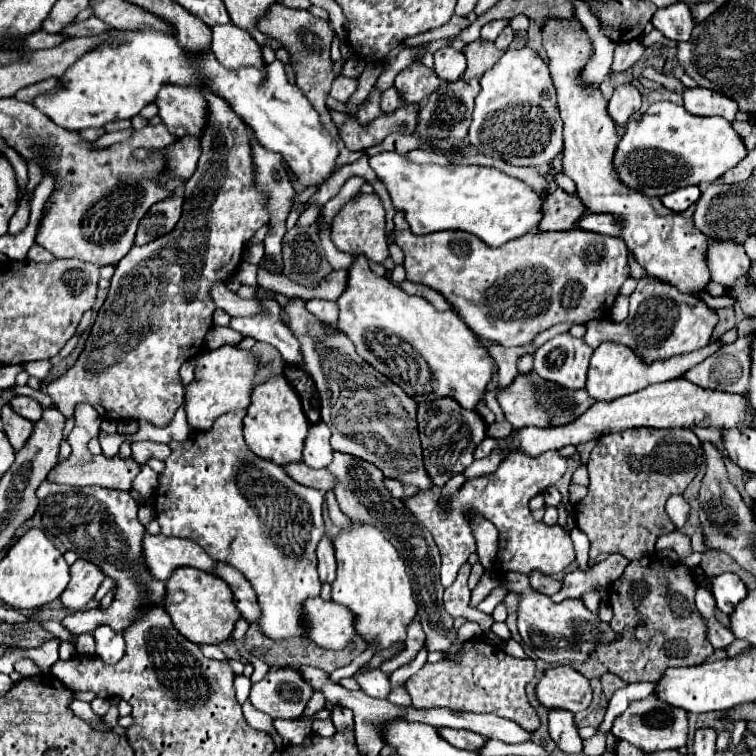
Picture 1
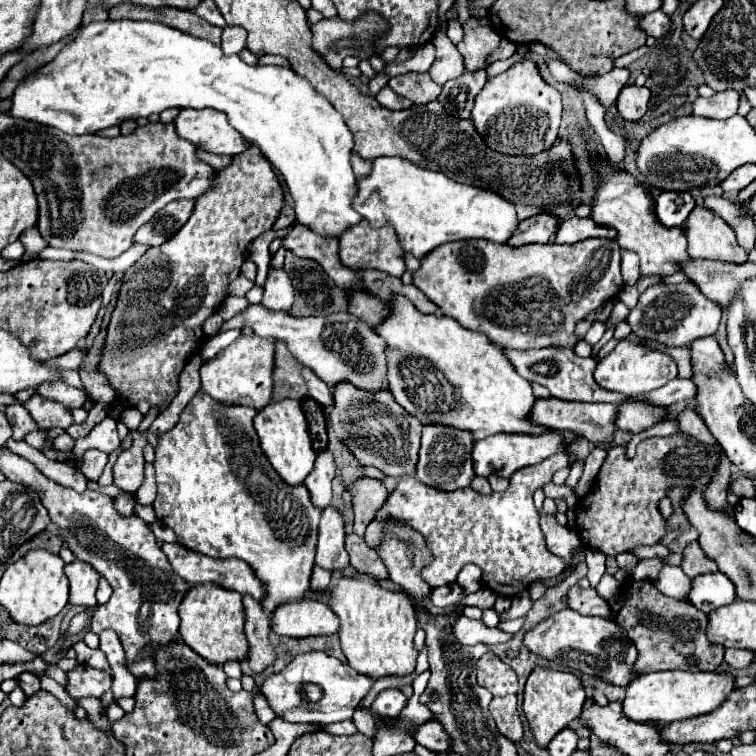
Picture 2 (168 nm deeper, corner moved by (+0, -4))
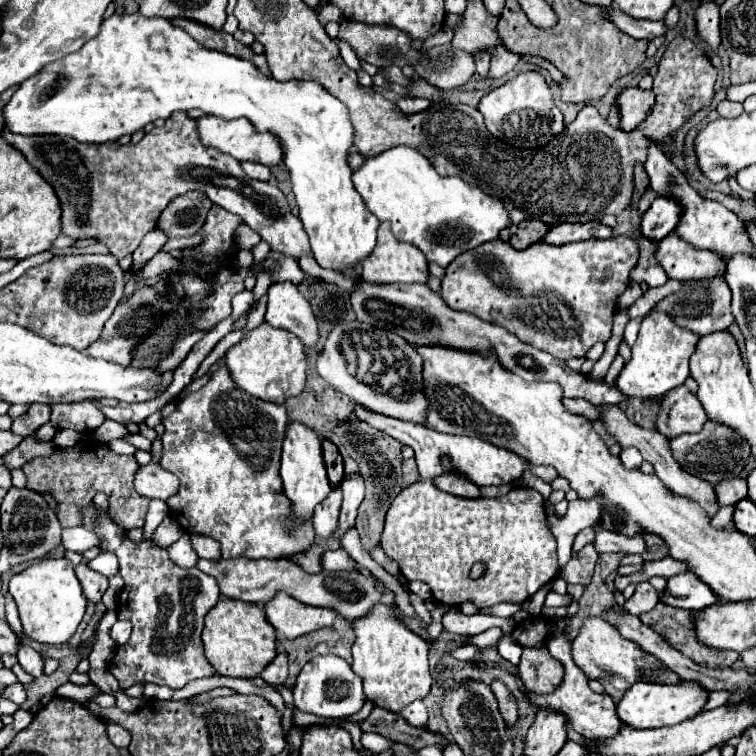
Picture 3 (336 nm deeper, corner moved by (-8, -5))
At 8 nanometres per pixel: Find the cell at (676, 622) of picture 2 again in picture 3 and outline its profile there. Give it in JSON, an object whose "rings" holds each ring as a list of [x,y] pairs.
{"rings":[[[656,604],[650,612],[642,614],[640,620],[650,624],[656,632],[660,632],[678,652],[690,656],[696,664],[706,664],[708,668],[730,668],[740,658],[738,652],[732,650],[714,650],[698,642],[692,614],[688,610],[670,608],[668,604]]]}

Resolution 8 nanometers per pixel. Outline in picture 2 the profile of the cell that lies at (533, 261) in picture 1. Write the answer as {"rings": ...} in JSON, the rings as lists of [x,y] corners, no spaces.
{"rings":[[[484,239],[452,241],[436,247],[420,259],[420,269],[412,273],[412,283],[436,303],[446,317],[456,319],[462,327],[486,333],[502,349],[542,349],[566,345],[580,319],[586,319],[600,305],[612,301],[622,291],[620,247],[614,239],[584,239],[574,245],[496,245]]]}

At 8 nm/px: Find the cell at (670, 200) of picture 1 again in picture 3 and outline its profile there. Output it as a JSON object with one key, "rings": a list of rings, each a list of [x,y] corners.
{"rings":[[[658,196],[652,202],[652,206],[642,214],[640,234],[650,242],[658,242],[676,228],[678,220],[680,220],[678,202]]]}

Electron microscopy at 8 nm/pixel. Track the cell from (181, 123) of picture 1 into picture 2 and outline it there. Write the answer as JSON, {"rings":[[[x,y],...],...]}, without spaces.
{"rings":[[[180,109],[174,119],[178,135],[208,153],[238,155],[248,143],[230,127],[226,115],[214,109]]]}

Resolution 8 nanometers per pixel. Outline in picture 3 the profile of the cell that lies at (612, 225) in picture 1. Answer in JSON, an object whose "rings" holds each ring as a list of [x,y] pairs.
{"rings":[[[566,222],[566,224],[552,226],[542,238],[542,242],[562,246],[568,242],[580,242],[588,238],[610,238],[610,236],[612,236],[612,230],[600,222],[594,222],[594,224],[568,224]]]}

